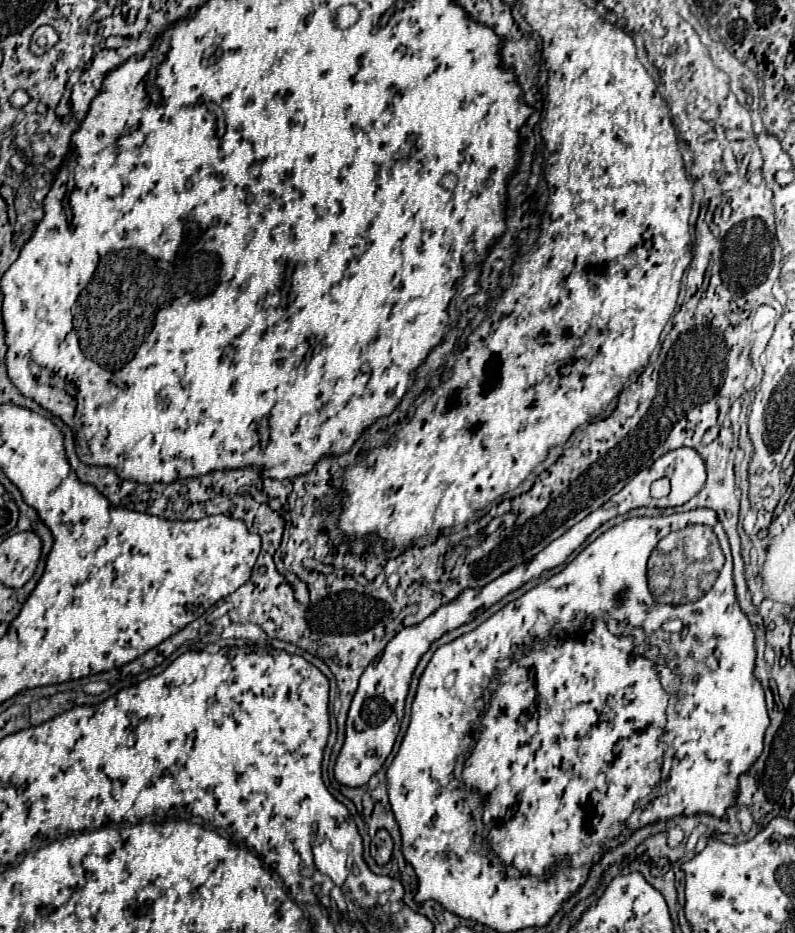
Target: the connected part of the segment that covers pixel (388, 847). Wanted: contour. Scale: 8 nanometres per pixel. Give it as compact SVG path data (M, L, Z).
M378 830L370 842L370 854L378 866L384 866L392 856L392 838L386 830Z

